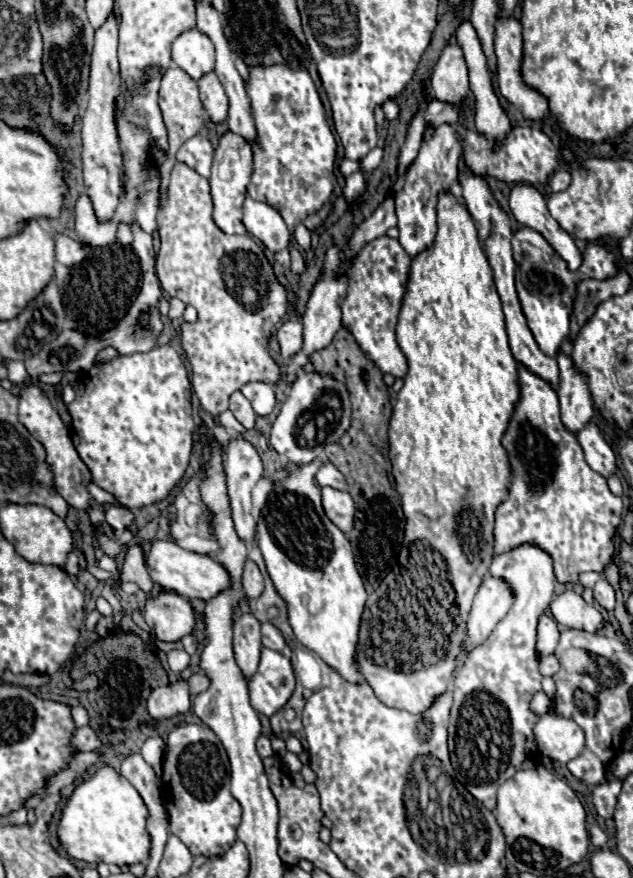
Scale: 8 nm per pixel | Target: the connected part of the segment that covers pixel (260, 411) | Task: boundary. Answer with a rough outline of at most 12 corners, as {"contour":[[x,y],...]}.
{"contour":[[246,383],[240,391],[256,415],[276,405],[272,383]]}

